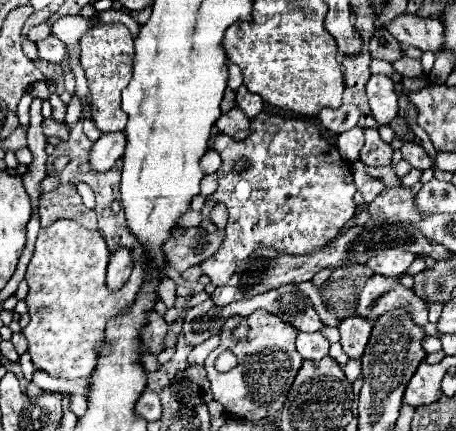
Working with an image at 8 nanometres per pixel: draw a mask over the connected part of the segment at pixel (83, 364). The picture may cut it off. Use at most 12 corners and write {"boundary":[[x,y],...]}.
{"boundary":[[60,219],[26,271],[36,369],[90,377],[106,321],[134,303],[106,287],[102,231]]}

